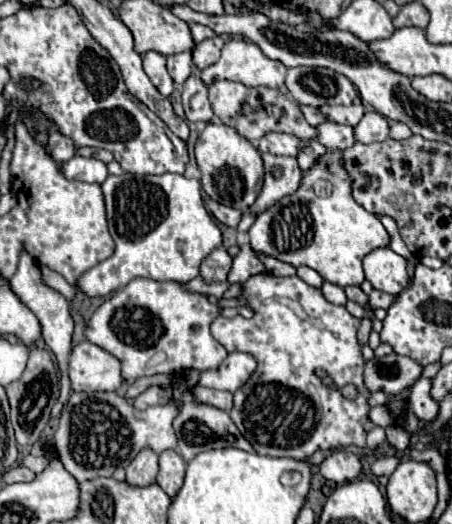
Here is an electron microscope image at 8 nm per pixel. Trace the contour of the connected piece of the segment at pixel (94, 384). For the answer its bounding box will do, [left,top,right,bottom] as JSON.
[68,340,122,392]

